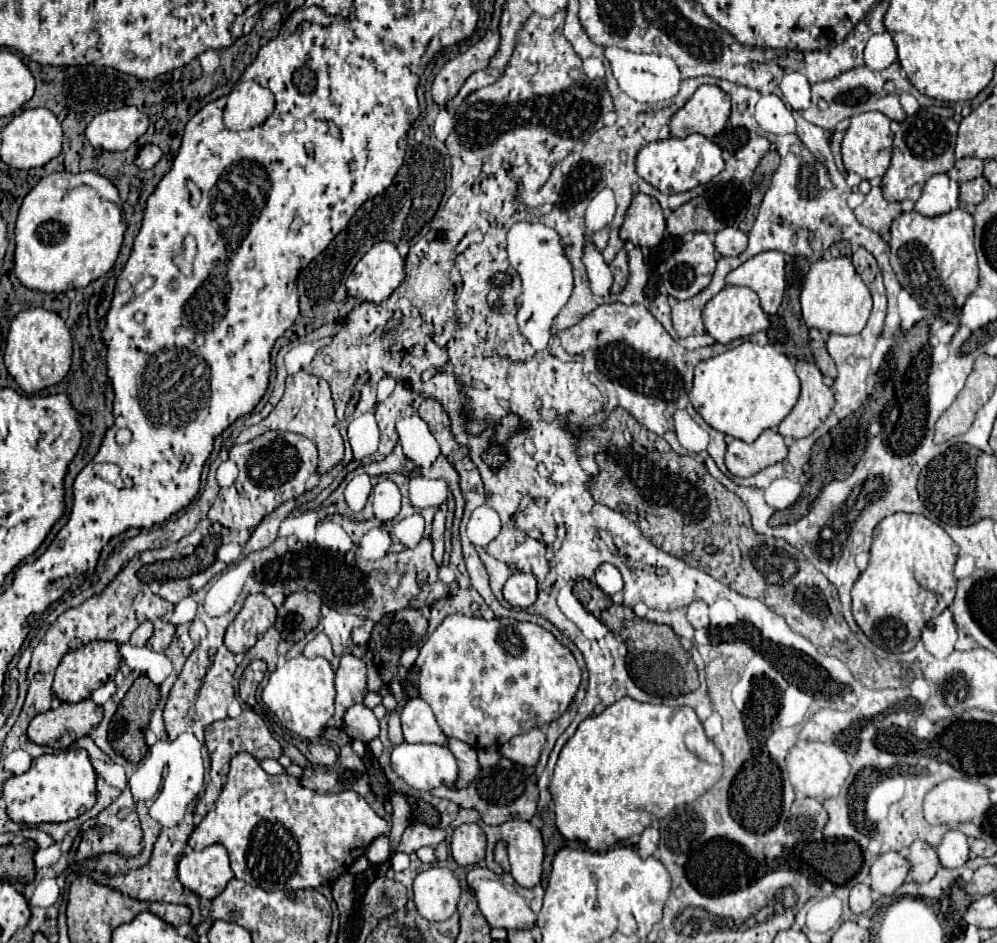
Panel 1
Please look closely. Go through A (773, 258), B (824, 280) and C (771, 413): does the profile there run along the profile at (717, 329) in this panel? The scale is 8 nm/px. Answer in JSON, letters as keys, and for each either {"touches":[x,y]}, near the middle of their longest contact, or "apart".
{"A":{"touches":[754,292]},"B":"apart","C":{"touches":[754,333]}}

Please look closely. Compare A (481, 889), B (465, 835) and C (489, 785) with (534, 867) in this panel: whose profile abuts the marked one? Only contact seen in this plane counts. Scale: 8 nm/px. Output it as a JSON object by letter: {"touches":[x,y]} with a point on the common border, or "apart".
{"A":{"touches":[519,884]},"B":{"touches":[484,834]},"C":{"touches":[491,824]}}

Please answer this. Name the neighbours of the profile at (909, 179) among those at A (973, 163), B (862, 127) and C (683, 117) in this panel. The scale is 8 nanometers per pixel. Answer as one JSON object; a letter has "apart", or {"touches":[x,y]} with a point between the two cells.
{"A":{"touches":[951,166]},"B":{"touches":[890,157]},"C":"apart"}

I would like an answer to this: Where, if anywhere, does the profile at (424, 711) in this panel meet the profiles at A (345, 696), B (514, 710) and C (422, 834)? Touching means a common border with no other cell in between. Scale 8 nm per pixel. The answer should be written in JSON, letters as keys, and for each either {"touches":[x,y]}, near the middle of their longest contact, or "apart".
{"A":"apart","B":{"touches":[434,716]},"C":"apart"}

